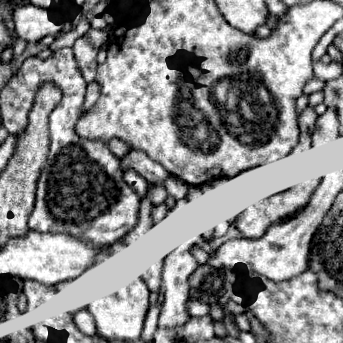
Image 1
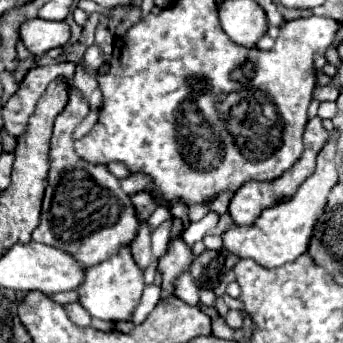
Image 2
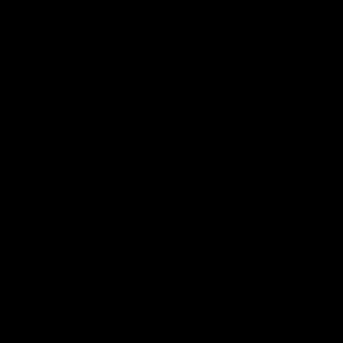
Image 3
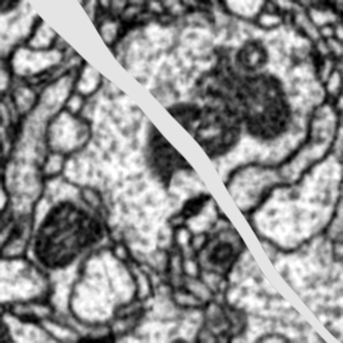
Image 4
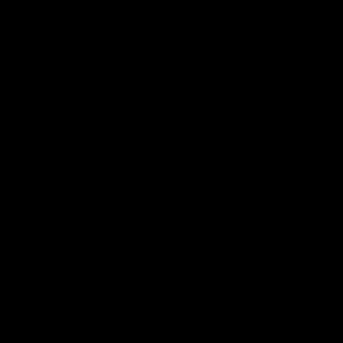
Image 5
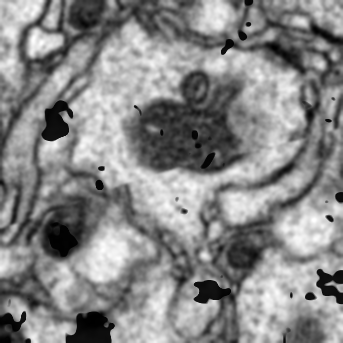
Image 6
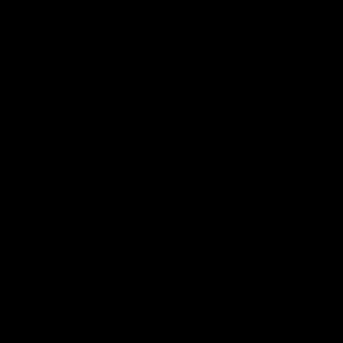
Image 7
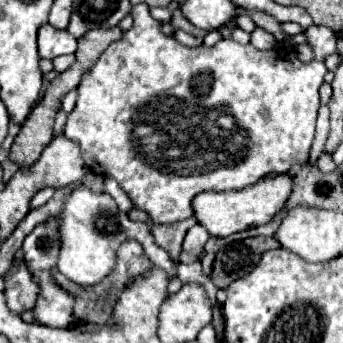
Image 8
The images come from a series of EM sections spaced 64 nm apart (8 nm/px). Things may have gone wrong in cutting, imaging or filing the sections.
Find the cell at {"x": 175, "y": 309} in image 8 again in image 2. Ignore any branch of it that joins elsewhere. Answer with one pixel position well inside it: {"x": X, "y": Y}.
{"x": 202, "y": 117}

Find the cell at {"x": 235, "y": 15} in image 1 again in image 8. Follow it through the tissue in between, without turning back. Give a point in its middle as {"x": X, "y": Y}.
{"x": 206, "y": 7}

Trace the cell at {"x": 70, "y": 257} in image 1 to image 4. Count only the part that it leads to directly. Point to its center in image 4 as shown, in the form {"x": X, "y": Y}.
{"x": 6, "y": 281}

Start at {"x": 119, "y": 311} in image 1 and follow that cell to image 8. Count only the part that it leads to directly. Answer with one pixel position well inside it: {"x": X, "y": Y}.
{"x": 91, "y": 227}

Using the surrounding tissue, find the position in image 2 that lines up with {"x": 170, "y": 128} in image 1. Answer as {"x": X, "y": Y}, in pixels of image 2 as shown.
{"x": 177, "y": 145}

